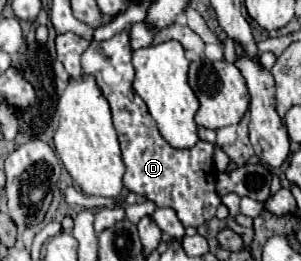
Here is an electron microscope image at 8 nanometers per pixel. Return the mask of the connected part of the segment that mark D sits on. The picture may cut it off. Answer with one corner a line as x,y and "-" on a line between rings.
121,31
115,37
95,43
91,41
89,49
81,57
83,73
89,73
97,79
97,85
105,99
111,105
113,125
119,133
119,145
123,163
127,167
123,185
153,201
157,207
175,209
183,227
199,227
211,217
215,217
221,199
215,189
215,165
213,165
213,145
199,141
195,147
177,151
173,149
159,133
153,117
149,115
145,101
133,89
133,65
131,65
131,47
129,31

